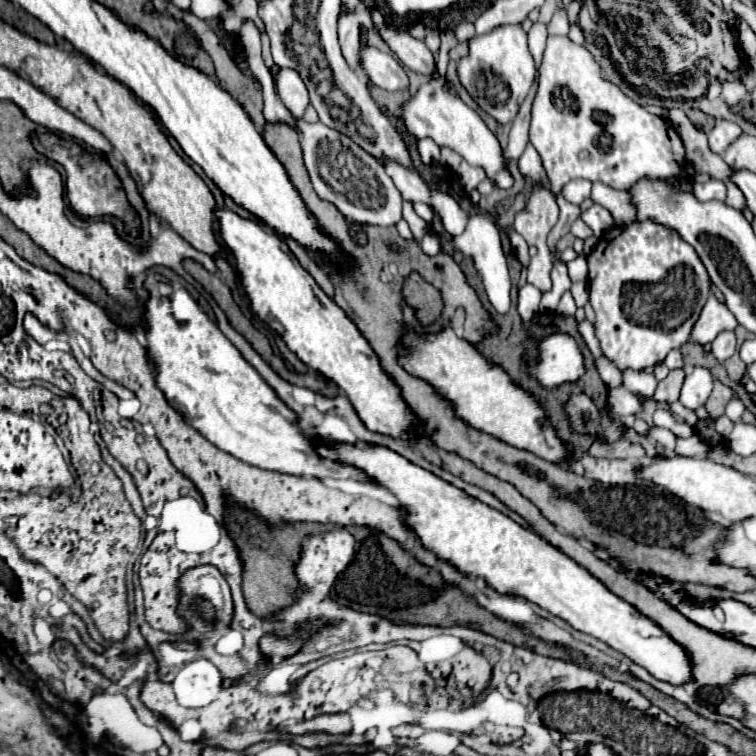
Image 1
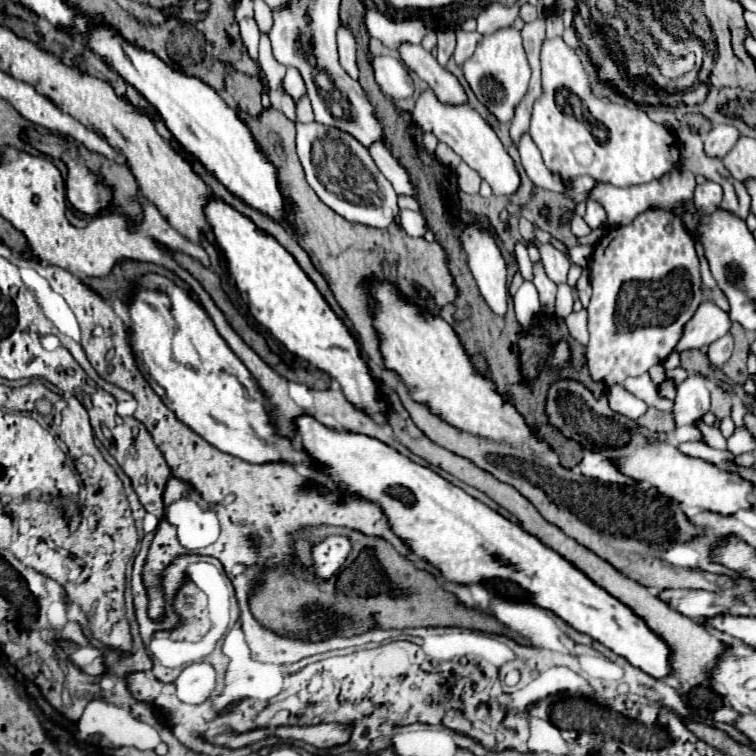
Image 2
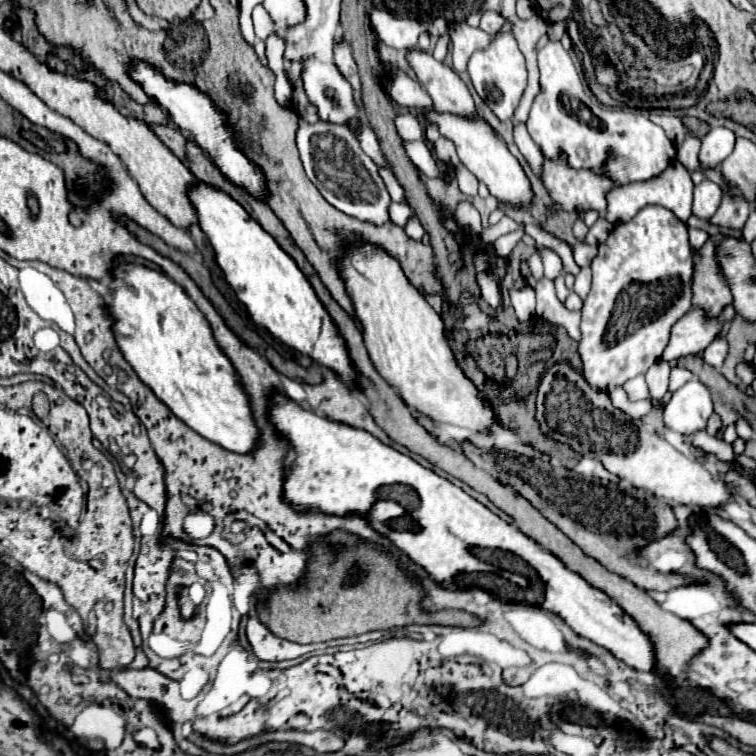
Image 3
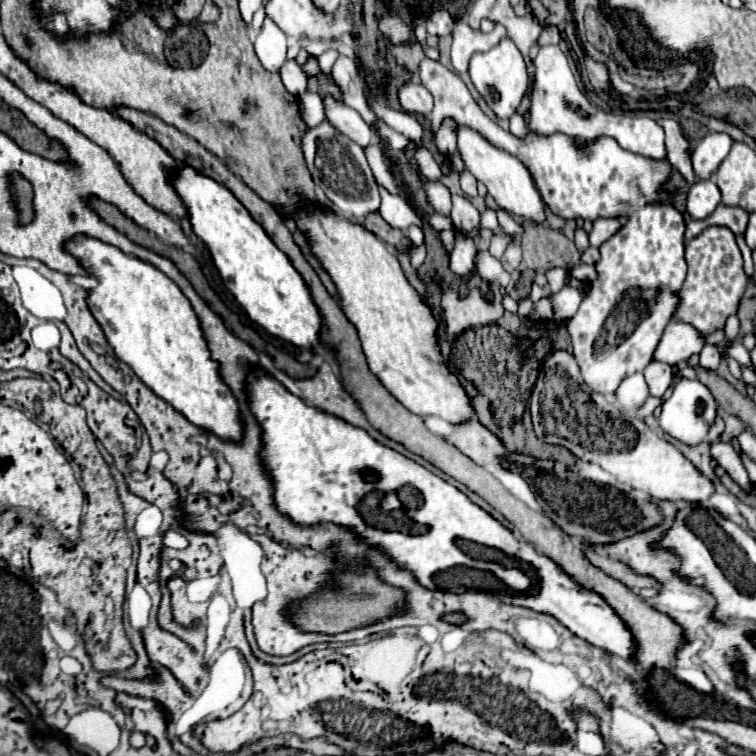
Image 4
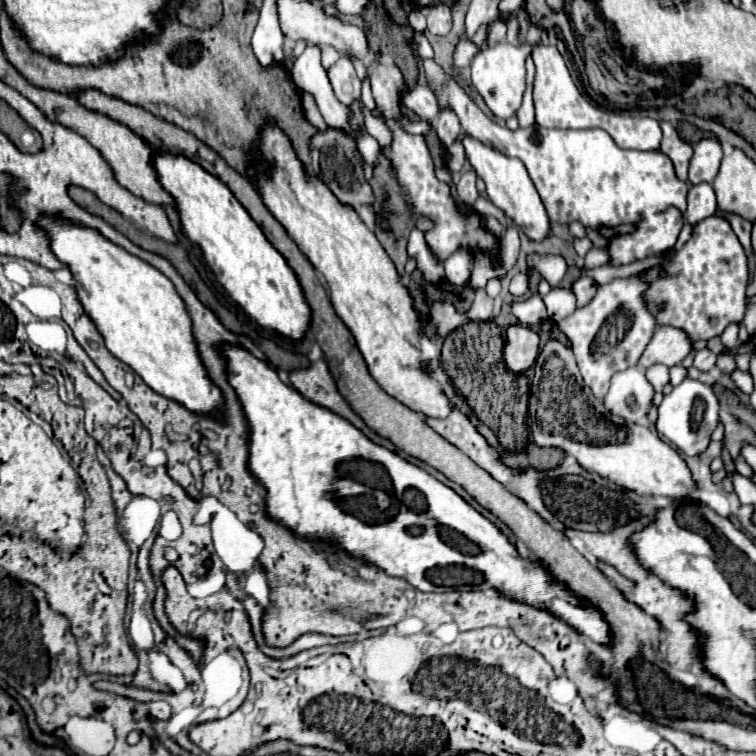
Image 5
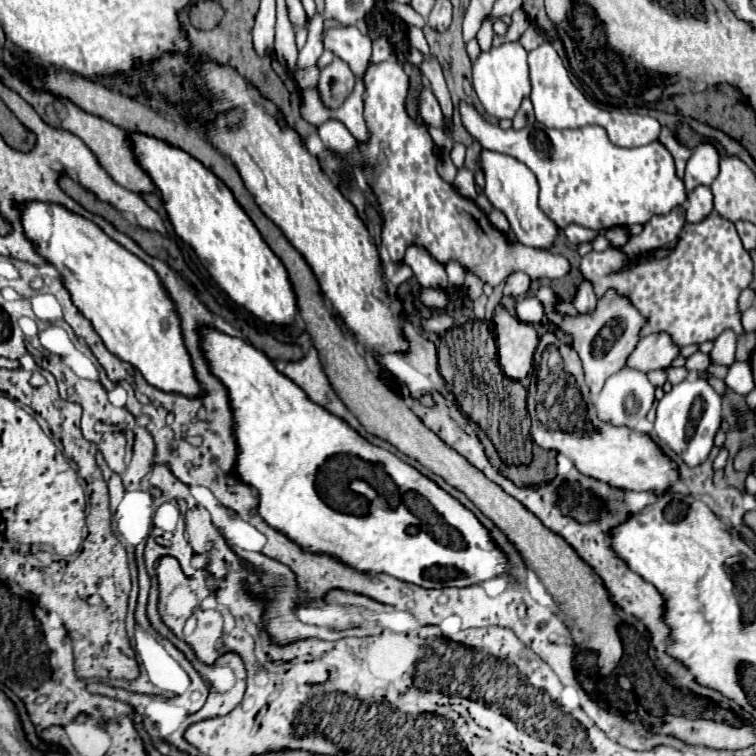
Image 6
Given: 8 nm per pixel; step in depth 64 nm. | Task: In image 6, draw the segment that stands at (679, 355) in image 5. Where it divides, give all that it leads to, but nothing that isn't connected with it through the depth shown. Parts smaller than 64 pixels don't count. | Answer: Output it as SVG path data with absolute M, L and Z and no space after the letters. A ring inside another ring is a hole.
M656 334L656 336L646 336L642 338L632 354L626 360L626 368L634 368L640 372L650 372L658 368L670 366L670 362L678 356L678 348L668 340L668 336Z

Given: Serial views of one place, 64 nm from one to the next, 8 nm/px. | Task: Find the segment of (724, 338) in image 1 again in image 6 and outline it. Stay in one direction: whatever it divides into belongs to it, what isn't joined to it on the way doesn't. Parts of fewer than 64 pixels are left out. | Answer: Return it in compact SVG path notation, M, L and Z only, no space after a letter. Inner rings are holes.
M694 352L688 360L686 360L686 370L690 372L702 372L710 366L710 356L708 354L702 354L702 352Z

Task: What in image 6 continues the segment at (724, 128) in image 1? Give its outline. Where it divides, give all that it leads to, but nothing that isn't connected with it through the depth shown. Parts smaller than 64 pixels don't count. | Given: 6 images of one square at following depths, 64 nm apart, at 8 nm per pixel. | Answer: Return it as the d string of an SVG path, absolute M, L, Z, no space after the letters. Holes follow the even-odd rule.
M702 142L690 156L686 174L684 174L684 186L686 192L692 192L696 186L710 186L712 180L718 176L718 152L710 142Z

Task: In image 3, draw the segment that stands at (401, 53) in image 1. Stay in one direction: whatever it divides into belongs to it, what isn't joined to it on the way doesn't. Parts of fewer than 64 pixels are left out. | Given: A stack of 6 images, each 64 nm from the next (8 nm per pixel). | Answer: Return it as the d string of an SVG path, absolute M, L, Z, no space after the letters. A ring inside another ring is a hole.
M410 52L408 56L420 84L434 100L436 112L450 112L464 118L478 118L474 100L460 76L446 64L432 58L430 52Z

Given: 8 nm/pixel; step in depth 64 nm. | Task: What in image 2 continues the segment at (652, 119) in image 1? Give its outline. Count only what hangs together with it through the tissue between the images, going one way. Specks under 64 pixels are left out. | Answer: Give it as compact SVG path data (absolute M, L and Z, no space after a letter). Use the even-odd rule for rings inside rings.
M562 38L544 42L540 66L542 96L534 102L528 132L554 176L568 180L588 174L596 182L610 182L624 188L656 180L656 176L670 172L678 164L680 148L674 134L662 124L652 122L634 104L628 106L608 98L596 98L576 52Z

